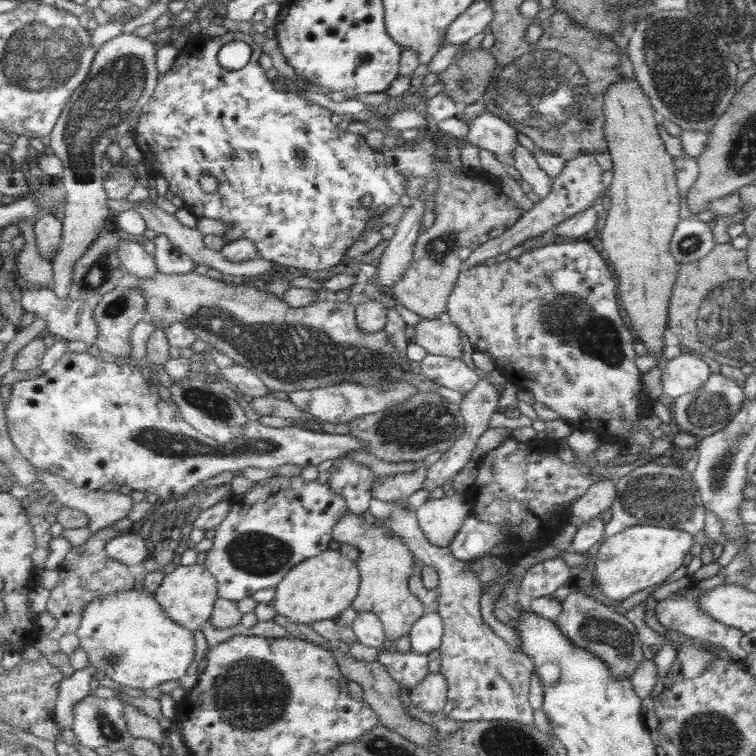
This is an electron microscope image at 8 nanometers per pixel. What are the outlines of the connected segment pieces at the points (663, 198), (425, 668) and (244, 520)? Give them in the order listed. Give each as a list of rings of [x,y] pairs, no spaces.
[[[621,78],[613,82],[604,93],[602,99],[602,114],[604,124],[602,132],[607,142],[605,152],[609,154],[612,164],[611,184],[605,189],[604,195],[609,197],[611,206],[607,210],[605,222],[601,229],[601,248],[607,254],[615,274],[617,274],[617,290],[619,300],[628,318],[625,322],[629,329],[636,334],[636,341],[645,346],[647,355],[661,363],[663,350],[663,332],[667,326],[667,305],[669,295],[675,283],[677,262],[668,250],[675,225],[679,222],[680,197],[673,174],[673,159],[665,152],[659,139],[658,124],[654,109],[650,106],[649,98],[643,93],[639,84],[631,78]]]
[[[378,650],[377,662],[381,662],[394,680],[409,691],[417,687],[429,675],[429,656],[427,654]]]
[[[274,474],[255,483],[242,495],[233,494],[231,511],[216,529],[214,545],[206,552],[204,566],[215,576],[220,598],[239,602],[265,588],[276,588],[287,574],[301,562],[320,556],[329,549],[329,542],[338,522],[350,512],[343,495],[335,493],[329,482],[308,481],[302,475],[283,477]]]

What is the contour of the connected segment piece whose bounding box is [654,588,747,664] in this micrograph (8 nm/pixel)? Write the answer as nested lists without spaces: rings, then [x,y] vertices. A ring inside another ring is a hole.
[[[691,588],[687,589],[686,592],[684,591],[679,596],[671,594],[664,600],[661,600],[660,602],[657,601],[657,605],[654,609],[658,623],[665,629],[681,632],[681,634],[684,634],[687,638],[697,638],[718,645],[720,648],[724,649],[735,662],[742,664],[745,656],[747,656],[745,650],[739,647],[739,638],[741,638],[743,633],[741,630],[733,628],[733,626],[725,626],[725,624],[721,624],[721,622],[715,622],[713,618],[704,616],[696,608],[696,597],[700,592],[702,592],[702,590]]]

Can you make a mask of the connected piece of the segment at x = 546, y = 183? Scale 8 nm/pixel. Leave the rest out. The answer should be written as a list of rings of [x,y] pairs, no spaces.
[[[519,143],[513,148],[513,168],[520,174],[521,180],[524,180],[531,188],[538,199],[545,197],[550,192],[552,178],[549,177],[532,157],[532,153]]]

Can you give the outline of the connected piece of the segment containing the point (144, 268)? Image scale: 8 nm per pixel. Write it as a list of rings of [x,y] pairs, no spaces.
[[[133,240],[121,241],[121,262],[126,272],[136,276],[138,280],[155,275],[159,268],[155,264],[154,254],[149,254],[144,244],[133,242]]]

